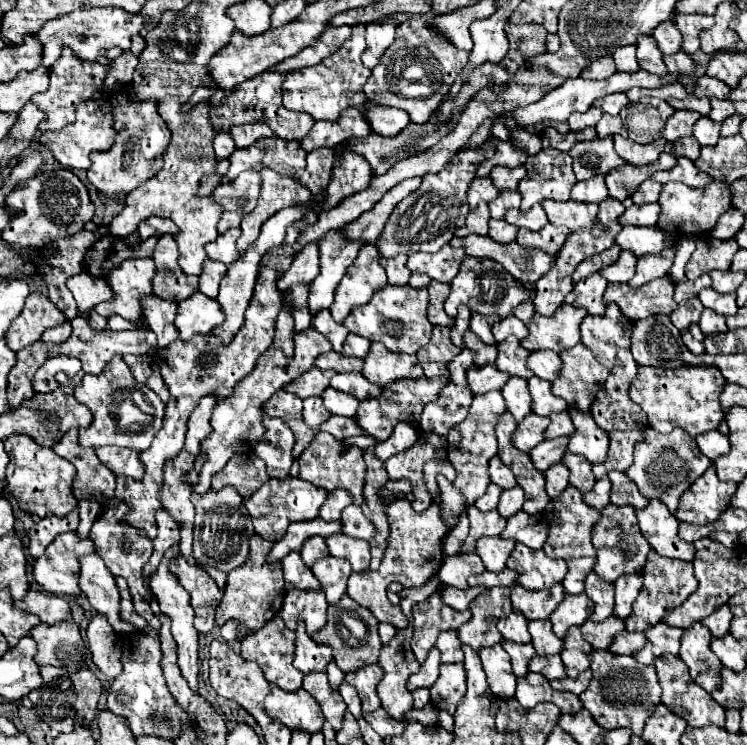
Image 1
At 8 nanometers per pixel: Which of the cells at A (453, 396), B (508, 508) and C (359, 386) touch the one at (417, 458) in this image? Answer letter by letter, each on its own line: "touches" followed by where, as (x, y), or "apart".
A: touches (433, 434)
B: apart
C: apart

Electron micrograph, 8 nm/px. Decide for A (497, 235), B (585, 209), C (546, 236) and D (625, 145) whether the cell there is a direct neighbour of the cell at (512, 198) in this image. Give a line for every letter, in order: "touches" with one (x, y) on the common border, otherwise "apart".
A: touches (496, 218)
B: apart
C: apart
D: apart

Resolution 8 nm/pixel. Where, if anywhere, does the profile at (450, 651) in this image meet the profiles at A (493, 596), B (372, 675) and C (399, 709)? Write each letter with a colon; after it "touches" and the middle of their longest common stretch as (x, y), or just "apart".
A: touches (458, 637)
B: apart
C: apart

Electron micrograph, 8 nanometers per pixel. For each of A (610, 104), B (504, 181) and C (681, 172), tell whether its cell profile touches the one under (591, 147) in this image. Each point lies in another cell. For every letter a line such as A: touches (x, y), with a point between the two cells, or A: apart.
A: apart
B: apart
C: apart

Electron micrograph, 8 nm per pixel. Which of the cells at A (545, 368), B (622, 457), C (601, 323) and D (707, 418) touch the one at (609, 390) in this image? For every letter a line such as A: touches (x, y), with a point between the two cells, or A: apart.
A: apart
B: touches (625, 429)
C: touches (616, 355)
D: touches (633, 400)

